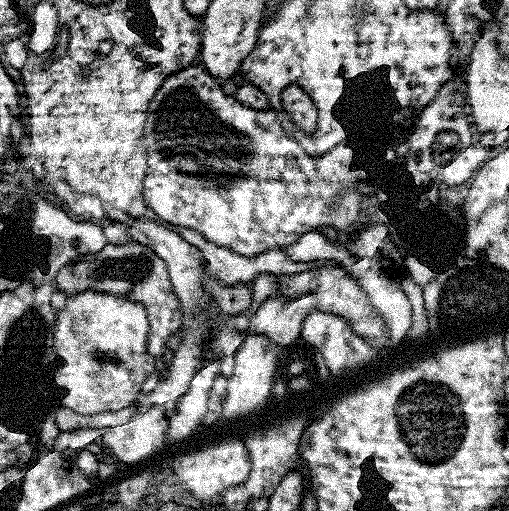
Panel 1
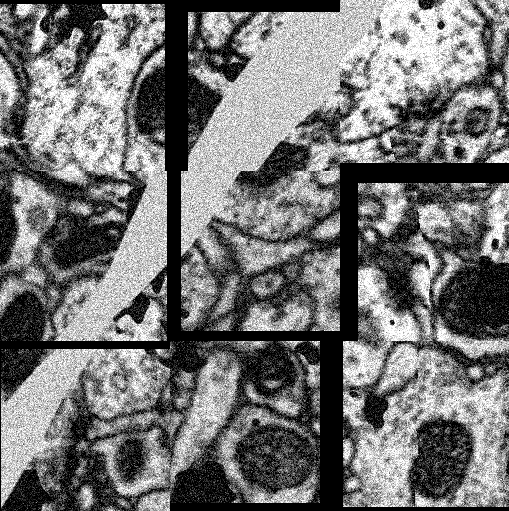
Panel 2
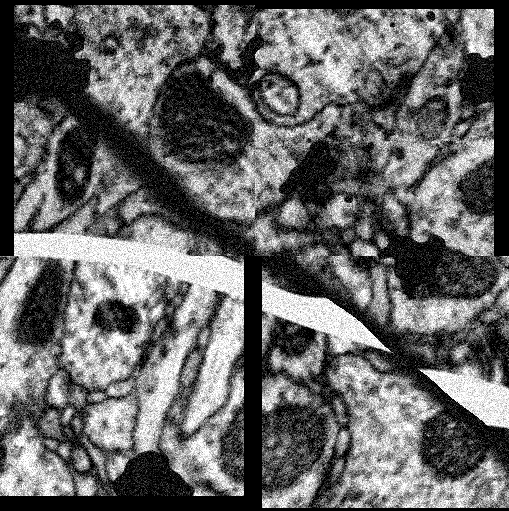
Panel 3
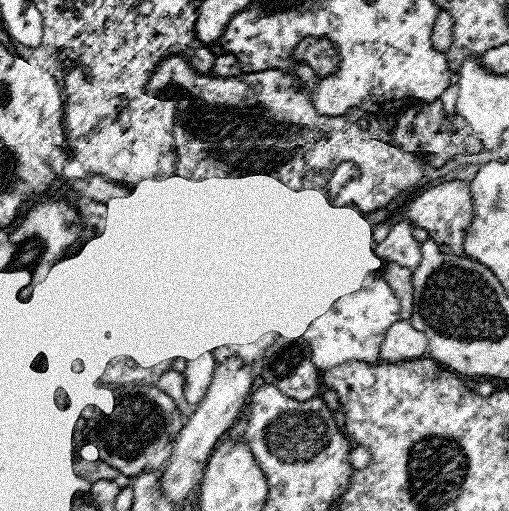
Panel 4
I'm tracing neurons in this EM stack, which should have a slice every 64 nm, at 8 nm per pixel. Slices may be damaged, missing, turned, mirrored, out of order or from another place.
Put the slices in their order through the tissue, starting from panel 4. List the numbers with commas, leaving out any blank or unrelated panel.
4, 2, 1, 3

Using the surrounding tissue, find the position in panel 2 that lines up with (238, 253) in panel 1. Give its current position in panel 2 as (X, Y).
(273, 236)

